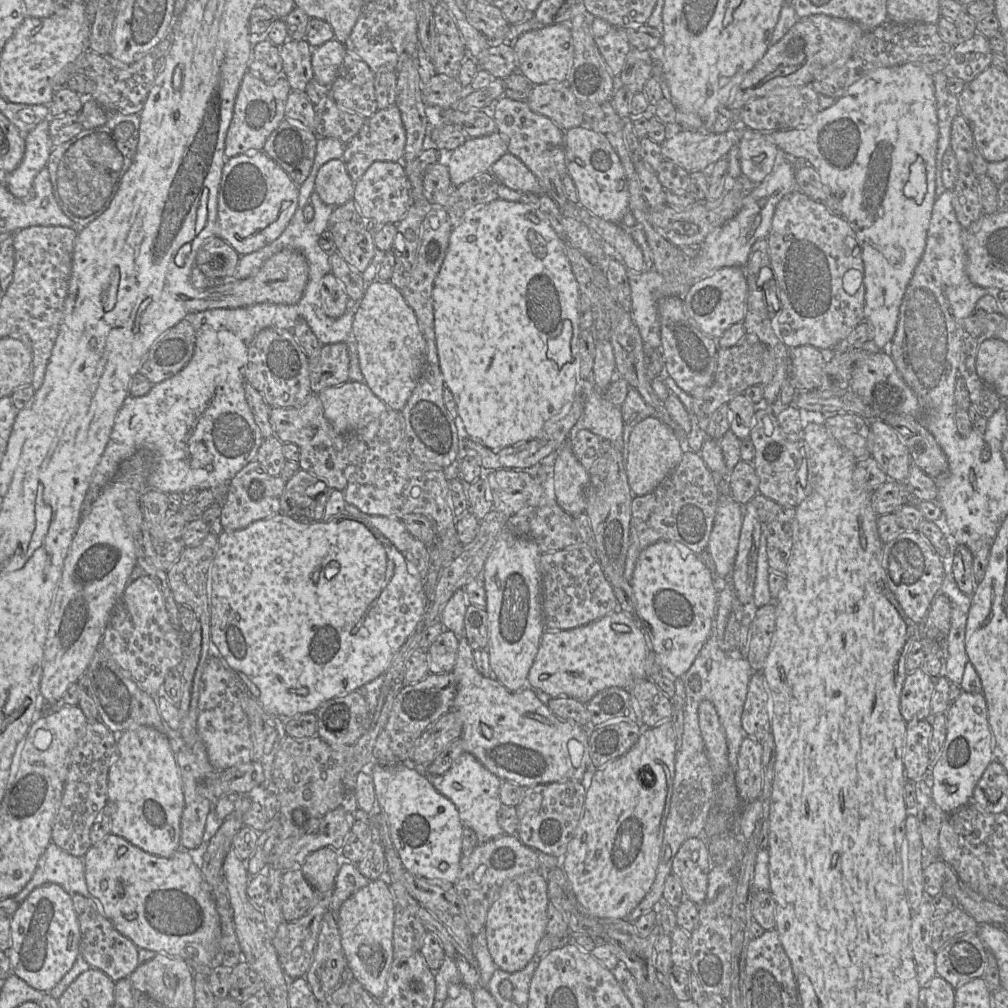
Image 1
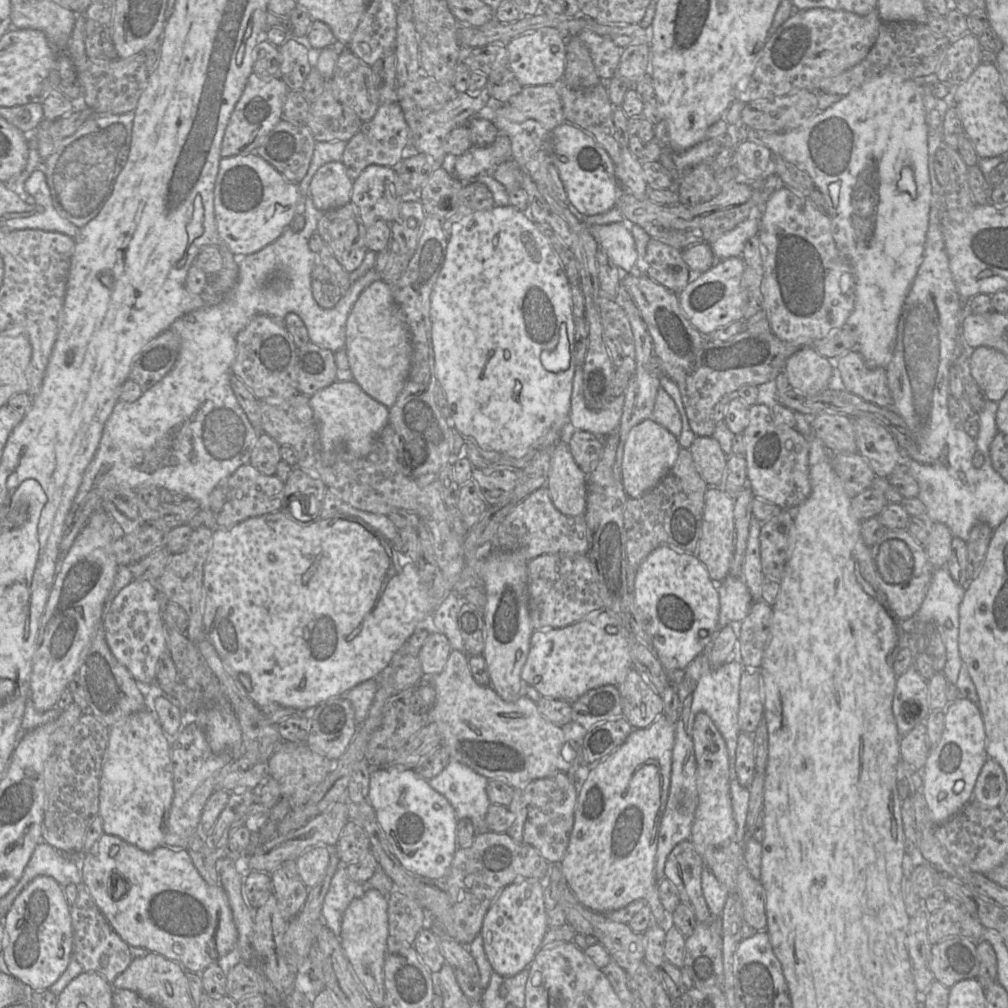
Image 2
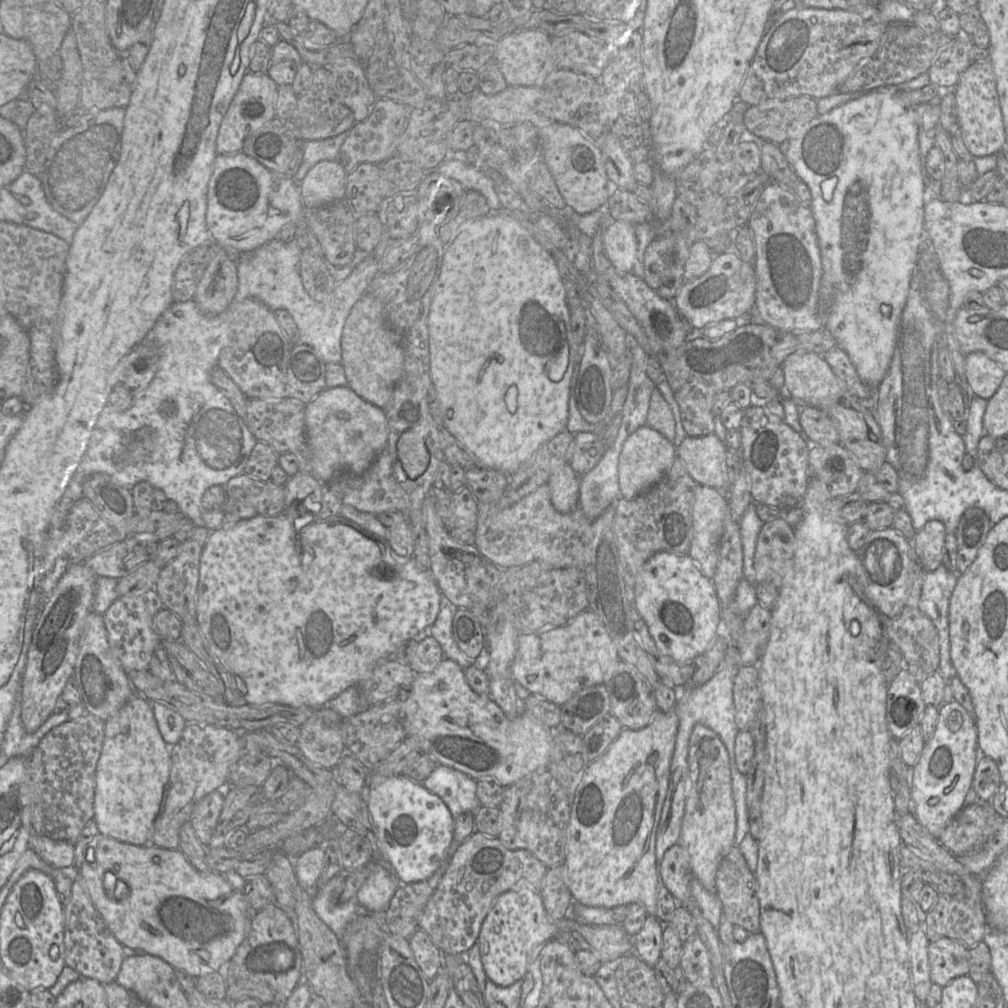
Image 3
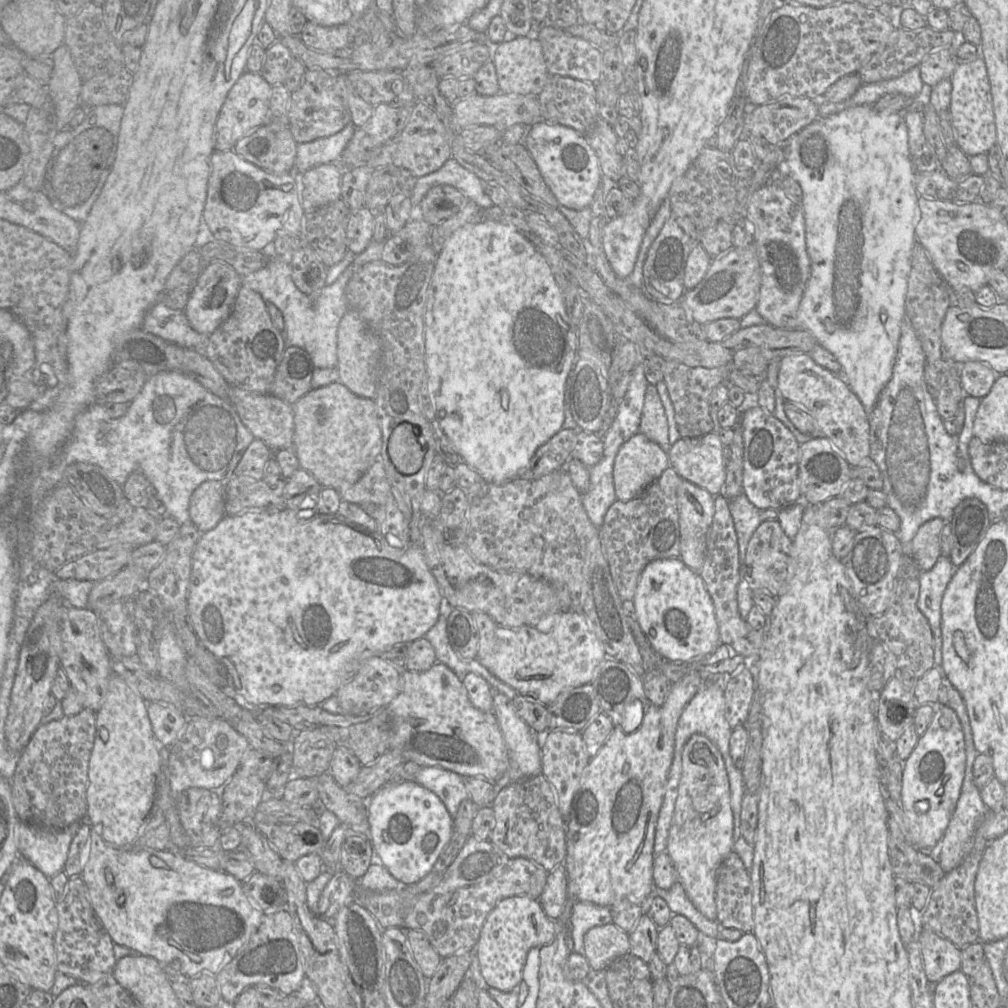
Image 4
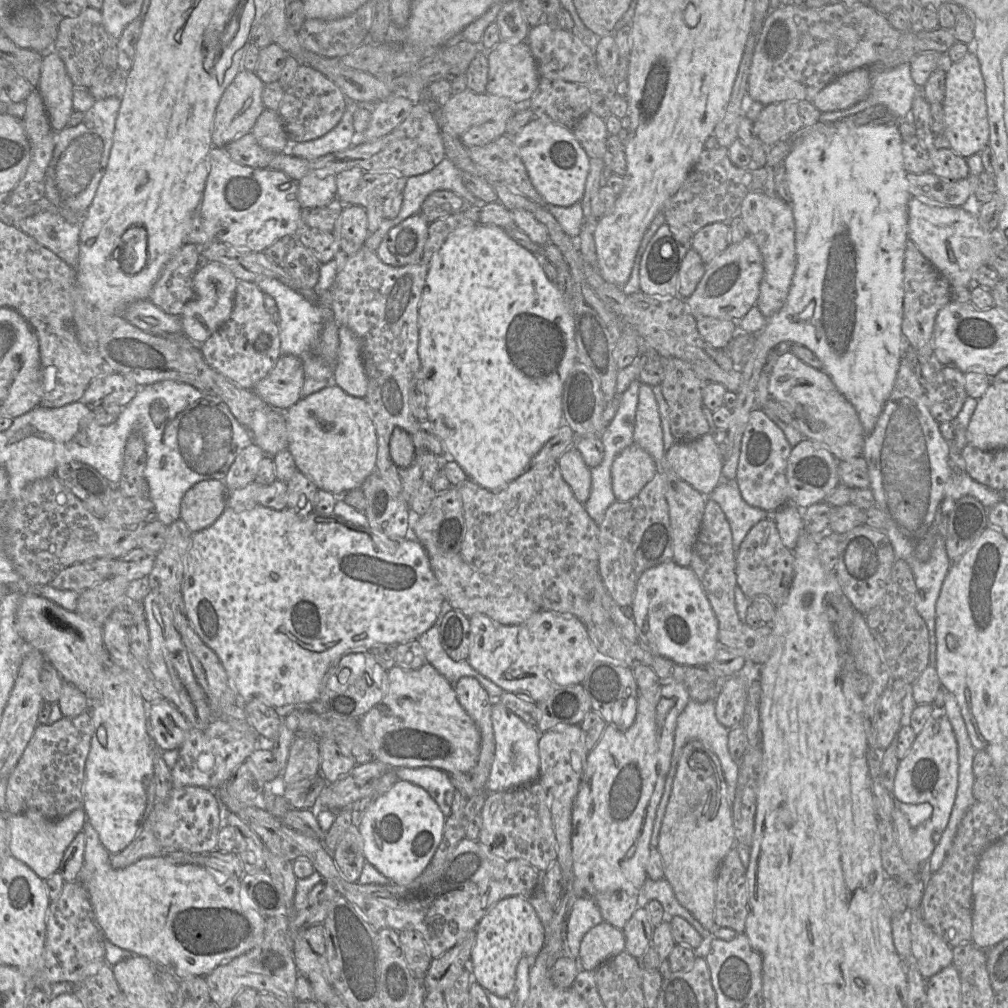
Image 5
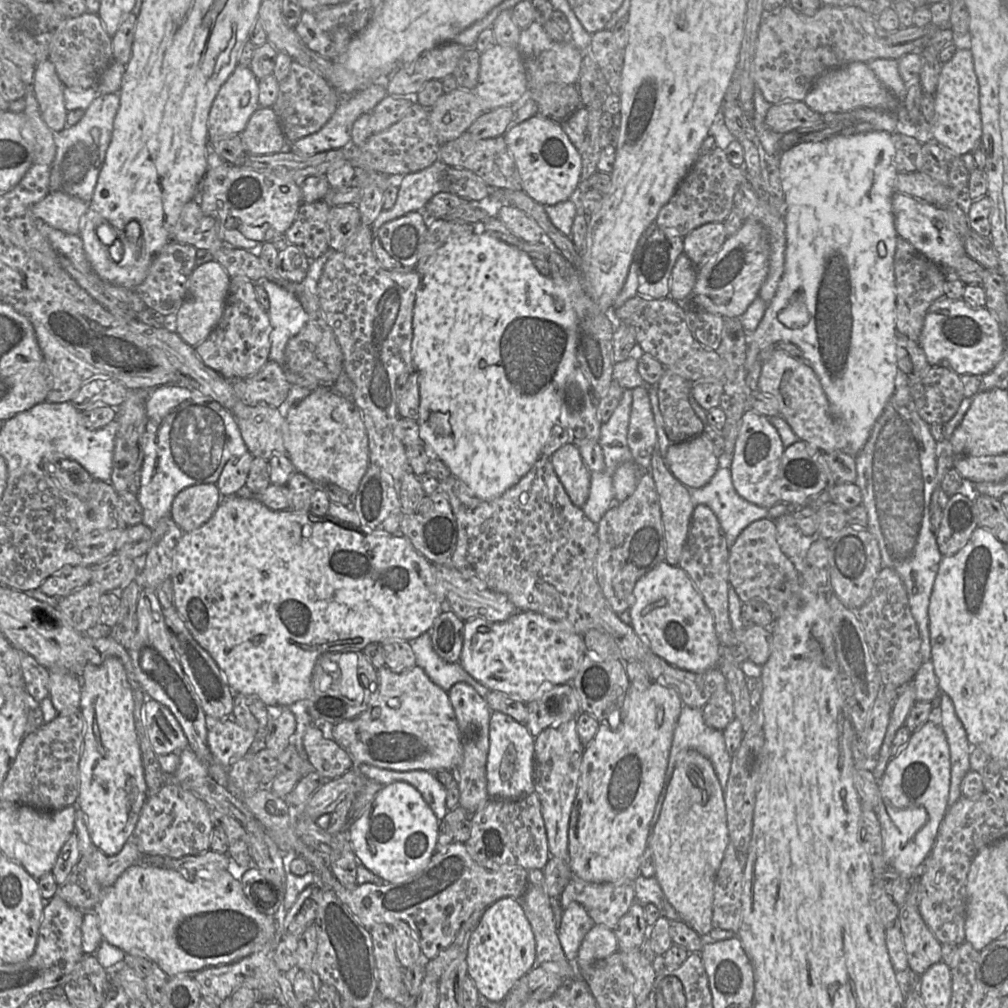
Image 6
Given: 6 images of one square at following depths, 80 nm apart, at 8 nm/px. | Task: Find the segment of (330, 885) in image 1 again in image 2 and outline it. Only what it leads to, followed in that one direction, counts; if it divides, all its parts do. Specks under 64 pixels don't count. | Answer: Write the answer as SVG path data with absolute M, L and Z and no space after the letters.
M314 846L295 860L298 873L309 889L324 879L330 861L331 848L334 846Z

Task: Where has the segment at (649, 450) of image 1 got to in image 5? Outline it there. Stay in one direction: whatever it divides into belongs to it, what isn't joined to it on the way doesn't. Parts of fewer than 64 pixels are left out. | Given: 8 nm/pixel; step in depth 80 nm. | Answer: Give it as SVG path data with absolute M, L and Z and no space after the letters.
M633 443L622 450L612 464L612 489L616 501L626 502L639 494L658 472L658 464Z

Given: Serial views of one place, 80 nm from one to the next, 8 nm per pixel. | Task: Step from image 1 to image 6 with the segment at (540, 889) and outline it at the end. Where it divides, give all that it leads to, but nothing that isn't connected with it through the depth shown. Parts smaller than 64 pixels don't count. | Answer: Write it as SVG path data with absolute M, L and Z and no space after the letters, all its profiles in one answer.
M503 897L491 904L472 933L466 956L468 976L480 995L502 1003L514 985L536 965L536 943L519 900Z

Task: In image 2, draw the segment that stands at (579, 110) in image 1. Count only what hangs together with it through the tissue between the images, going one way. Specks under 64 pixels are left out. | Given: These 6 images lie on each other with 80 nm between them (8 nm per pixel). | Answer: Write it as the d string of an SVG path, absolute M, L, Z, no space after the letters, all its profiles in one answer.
M553 85L523 87L520 93L512 96L505 104L509 106L507 118L515 122L533 119L549 131L565 123L561 98Z

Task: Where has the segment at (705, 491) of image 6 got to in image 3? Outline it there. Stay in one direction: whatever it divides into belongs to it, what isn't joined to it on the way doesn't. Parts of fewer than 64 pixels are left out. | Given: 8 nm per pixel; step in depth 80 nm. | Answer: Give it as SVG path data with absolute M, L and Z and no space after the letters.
M751 502L746 508L741 520L737 522L740 528L743 553L743 576L749 583L756 585L756 572L754 569L754 554L758 534L765 523L757 512L755 502Z

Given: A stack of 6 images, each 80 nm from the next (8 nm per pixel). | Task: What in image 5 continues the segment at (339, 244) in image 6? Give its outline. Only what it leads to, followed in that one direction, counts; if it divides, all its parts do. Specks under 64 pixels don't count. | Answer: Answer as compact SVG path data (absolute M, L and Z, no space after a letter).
M345 205L340 215L340 250L349 256L358 252L369 236L366 209Z

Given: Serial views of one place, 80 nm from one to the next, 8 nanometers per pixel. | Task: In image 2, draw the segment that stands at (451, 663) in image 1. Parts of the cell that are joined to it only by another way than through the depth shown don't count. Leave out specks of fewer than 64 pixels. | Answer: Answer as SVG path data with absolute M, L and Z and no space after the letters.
M430 632L417 655L423 673L426 675L439 674L444 669L451 651L452 648L445 635Z

